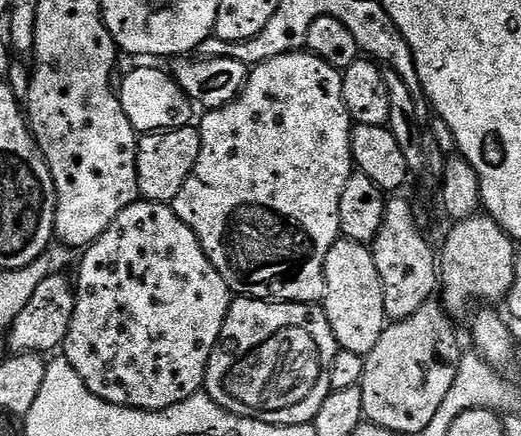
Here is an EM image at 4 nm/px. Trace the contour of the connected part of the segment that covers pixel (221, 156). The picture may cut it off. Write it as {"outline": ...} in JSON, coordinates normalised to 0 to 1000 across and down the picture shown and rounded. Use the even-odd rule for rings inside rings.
{"outline":[[[591,115],[560,117],[536,131],[520,131],[512,140],[491,147],[480,161],[478,181],[451,232],[428,241],[411,255],[388,261],[382,298],[386,305],[386,349],[382,369],[374,369],[374,388],[367,406],[344,433],[344,452],[330,461],[332,486],[359,514],[386,555],[386,569],[397,580],[405,608],[436,644],[441,670],[455,681],[482,686],[514,686],[551,695],[614,697],[624,681],[624,592],[631,573],[647,560],[655,539],[651,516],[651,461],[658,461],[658,433],[666,433],[666,415],[681,397],[678,369],[678,294],[670,271],[670,252],[658,232],[656,165],[645,163],[628,140],[608,126],[595,126]]]}

